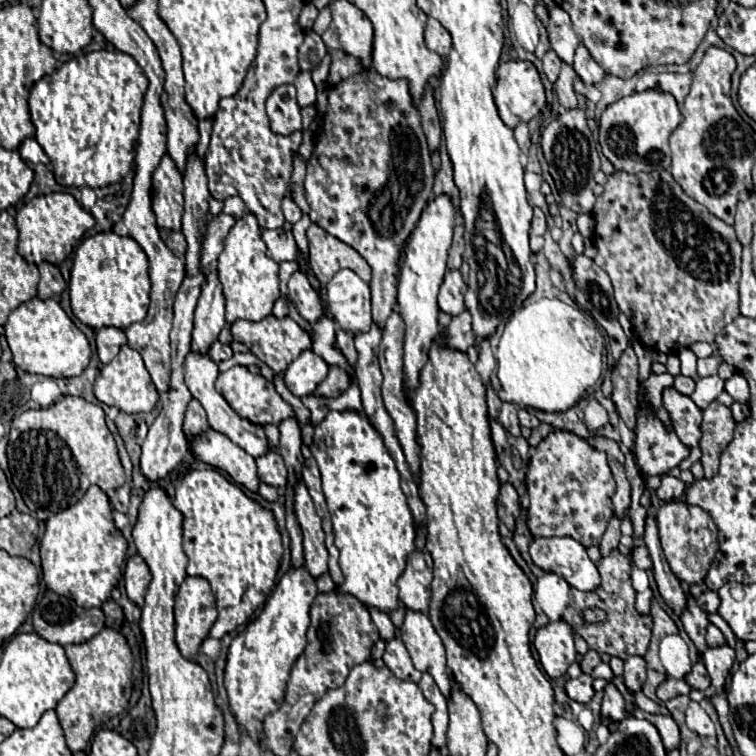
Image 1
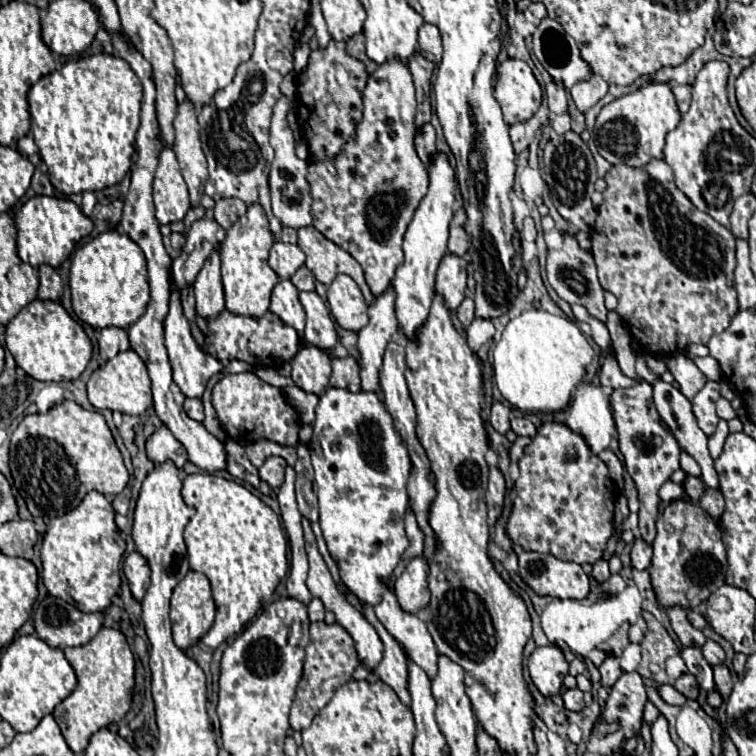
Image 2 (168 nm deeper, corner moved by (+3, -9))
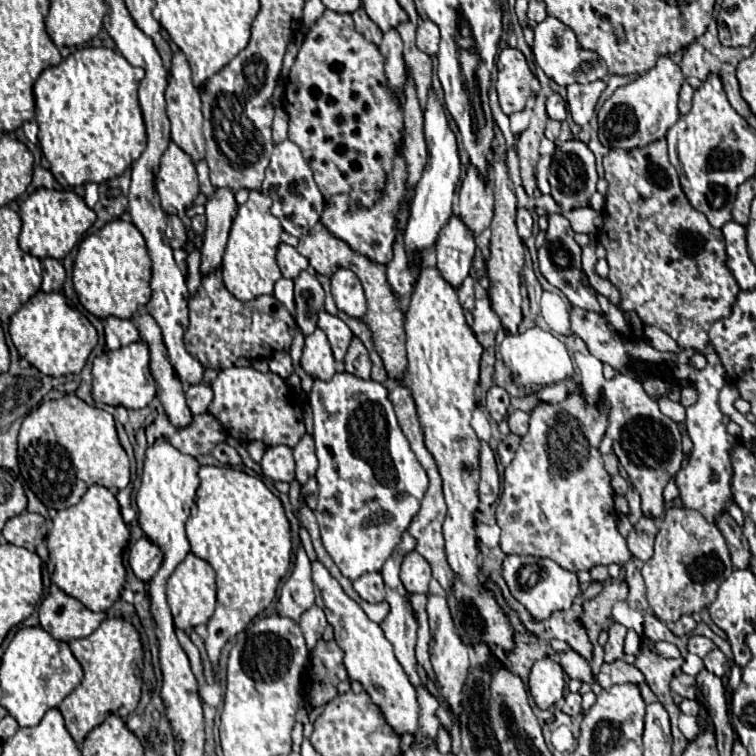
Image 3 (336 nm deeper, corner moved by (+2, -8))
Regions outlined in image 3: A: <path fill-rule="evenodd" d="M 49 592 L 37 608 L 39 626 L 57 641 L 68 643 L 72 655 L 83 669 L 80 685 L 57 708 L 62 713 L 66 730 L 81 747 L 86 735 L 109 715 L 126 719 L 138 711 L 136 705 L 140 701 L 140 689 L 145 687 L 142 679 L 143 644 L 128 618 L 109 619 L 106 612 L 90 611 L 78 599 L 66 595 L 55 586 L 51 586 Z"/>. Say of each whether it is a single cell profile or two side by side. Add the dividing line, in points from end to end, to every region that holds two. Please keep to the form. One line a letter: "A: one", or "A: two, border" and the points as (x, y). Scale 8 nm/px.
A: two, border (107, 618), (87, 636), (74, 638), (67, 642)

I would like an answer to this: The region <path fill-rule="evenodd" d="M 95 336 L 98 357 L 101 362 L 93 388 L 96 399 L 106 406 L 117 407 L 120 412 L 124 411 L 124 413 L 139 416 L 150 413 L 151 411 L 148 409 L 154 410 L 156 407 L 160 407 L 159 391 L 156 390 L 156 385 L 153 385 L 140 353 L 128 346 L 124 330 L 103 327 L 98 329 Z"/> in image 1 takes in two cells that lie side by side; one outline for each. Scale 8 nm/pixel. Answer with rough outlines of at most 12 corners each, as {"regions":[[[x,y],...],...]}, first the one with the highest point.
{"regions":[[[103,327],[95,336],[101,365],[127,344],[123,329]],[[124,344],[93,390],[120,412],[160,407],[140,353]]]}

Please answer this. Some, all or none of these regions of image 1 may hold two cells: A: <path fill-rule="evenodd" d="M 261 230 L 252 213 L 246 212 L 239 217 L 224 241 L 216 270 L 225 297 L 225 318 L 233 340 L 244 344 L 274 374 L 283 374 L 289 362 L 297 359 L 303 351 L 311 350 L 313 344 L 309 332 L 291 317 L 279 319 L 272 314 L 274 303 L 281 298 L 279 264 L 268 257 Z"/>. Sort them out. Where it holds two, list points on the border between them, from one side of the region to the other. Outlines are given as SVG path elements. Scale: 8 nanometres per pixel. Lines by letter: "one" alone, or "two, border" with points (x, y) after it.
A: two, border (271, 314), (257, 321), (240, 318), (234, 320), (229, 325)

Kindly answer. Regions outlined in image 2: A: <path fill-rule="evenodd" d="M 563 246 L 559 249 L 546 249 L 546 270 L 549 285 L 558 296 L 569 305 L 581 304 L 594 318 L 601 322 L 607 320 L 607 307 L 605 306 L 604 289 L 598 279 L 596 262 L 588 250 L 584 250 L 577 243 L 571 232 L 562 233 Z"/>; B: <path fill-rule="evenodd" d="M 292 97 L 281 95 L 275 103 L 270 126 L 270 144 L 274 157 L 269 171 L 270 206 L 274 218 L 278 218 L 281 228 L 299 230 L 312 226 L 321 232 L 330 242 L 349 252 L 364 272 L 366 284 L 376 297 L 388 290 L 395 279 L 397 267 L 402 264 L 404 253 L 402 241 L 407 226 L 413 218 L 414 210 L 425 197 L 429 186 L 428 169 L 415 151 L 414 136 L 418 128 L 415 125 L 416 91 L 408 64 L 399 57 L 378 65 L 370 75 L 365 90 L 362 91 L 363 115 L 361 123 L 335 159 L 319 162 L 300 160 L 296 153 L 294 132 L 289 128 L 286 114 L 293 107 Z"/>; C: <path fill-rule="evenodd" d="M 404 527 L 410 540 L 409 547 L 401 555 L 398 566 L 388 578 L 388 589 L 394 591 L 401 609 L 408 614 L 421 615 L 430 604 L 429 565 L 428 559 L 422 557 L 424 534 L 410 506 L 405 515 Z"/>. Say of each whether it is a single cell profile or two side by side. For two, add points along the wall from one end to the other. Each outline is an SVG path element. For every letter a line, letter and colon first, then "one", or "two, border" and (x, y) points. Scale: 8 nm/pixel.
A: one
B: two, border (310, 162), (306, 180), (312, 200), (312, 225)
C: two, border (421, 556), (413, 557), (405, 565), (402, 572), (394, 580), (394, 590)

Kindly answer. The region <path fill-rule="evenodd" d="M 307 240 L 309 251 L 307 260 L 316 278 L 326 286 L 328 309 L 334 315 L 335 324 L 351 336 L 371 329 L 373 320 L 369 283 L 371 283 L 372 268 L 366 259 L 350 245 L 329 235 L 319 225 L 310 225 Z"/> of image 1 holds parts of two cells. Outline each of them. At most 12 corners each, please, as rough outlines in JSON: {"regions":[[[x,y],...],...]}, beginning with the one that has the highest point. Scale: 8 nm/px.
{"regions":[[[319,225],[307,232],[309,261],[327,285],[340,269],[371,283],[364,257]],[[342,268],[325,285],[335,324],[371,329],[371,290]]]}

